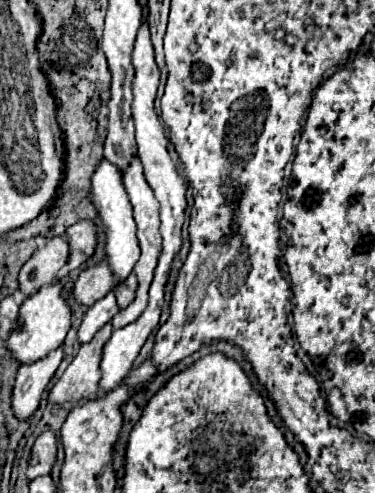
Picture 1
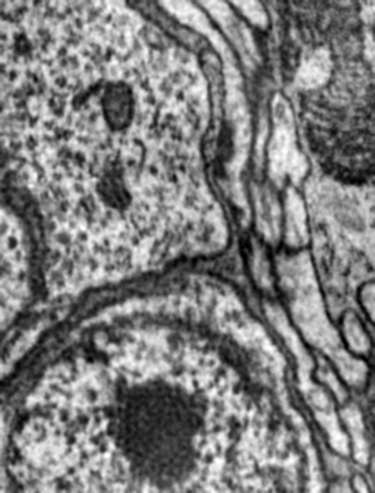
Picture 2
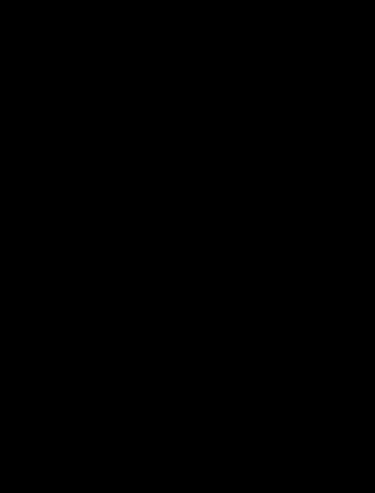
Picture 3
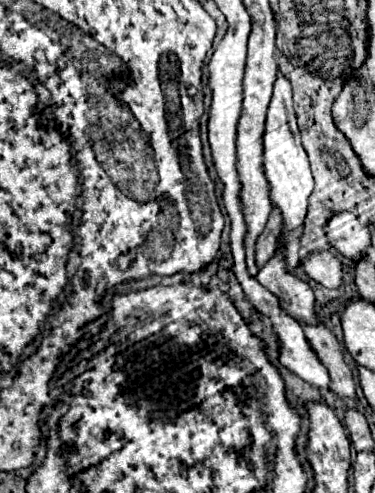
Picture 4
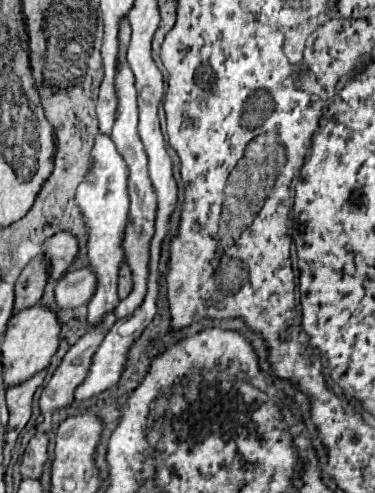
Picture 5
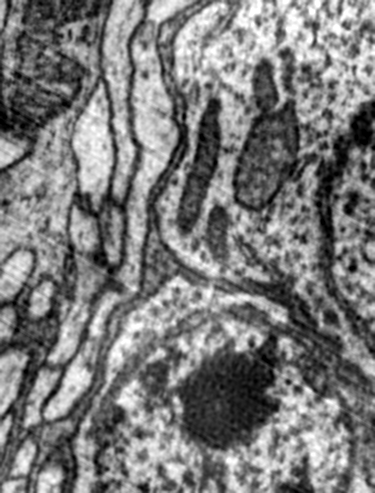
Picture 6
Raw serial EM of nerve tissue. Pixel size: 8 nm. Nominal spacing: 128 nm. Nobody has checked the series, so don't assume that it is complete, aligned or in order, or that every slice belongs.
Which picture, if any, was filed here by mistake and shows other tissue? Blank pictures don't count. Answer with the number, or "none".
none

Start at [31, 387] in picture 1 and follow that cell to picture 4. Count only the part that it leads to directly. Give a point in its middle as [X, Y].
[373, 386]

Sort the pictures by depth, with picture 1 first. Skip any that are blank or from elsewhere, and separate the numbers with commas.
1, 5, 4, 6, 2

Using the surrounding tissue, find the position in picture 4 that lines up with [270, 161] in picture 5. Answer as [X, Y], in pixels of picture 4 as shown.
[112, 140]

